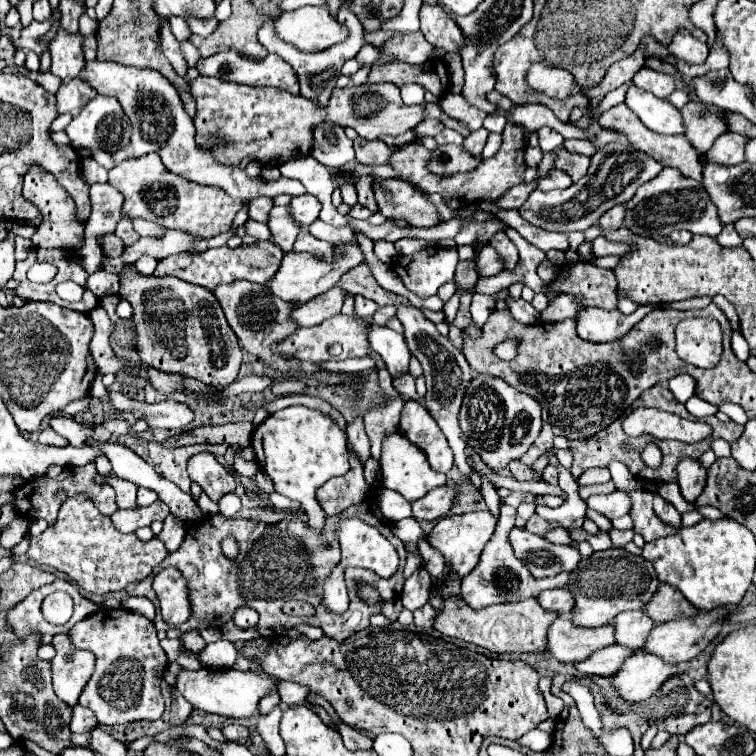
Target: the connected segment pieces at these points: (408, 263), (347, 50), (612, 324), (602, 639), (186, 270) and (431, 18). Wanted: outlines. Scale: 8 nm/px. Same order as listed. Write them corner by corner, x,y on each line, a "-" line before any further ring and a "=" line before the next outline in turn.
429,246
413,256
397,258
397,274
405,282
407,290
425,300
437,294
439,286
453,280
457,262
457,248
=
339,14
339,22
343,24
343,26
347,26
347,30
349,30
349,36
345,38
345,42
339,42
339,44
335,44
335,46
331,46
331,48
327,48
327,50
321,50
321,52
311,52
311,54
305,54
305,52
297,52
297,48
293,48
293,46
289,46
289,44
281,44
281,40
277,40
277,36
273,36
273,22
265,22
263,24
263,28
259,28
259,32
257,32
257,36
259,36
259,42
269,50
269,52
275,52
275,54
279,54
285,62
289,62
291,66
293,66
293,70
297,72
297,78
299,78
299,84
301,84
301,96
307,96
307,98
315,98
315,100
319,100
319,104
327,104
327,100
329,100
329,96
331,96
331,90
335,88
335,82
337,82
337,78
339,78
339,74
341,74
341,66
349,60
349,58
353,58
361,48
363,48
363,44
367,42
365,40
365,34
363,34
363,28
361,28
361,24
357,22
357,18
353,20
345,20
343,18
343,14
=
639,306
633,314
625,316
619,310
583,308
577,314
577,332
589,342
613,342
623,338
649,310
651,306
=
559,616
547,630
547,650
545,656
557,662
577,662
585,660
593,650
613,644
613,624
603,624
597,628
577,628
567,616
=
255,242
251,246
241,244
239,248
221,246
221,248
211,248
211,250
199,252
199,254
179,252
179,254
167,256
167,258
157,262
153,276
173,274
173,276
177,276
185,282
193,282
195,286
203,286
207,290
215,290
219,284
229,284
229,282
235,282
235,280
249,280
249,282
265,284
277,272
281,258
283,258
283,250
277,248
271,242
=
421,6
421,32
435,46
447,54
461,52
465,46
465,36
459,24
441,6

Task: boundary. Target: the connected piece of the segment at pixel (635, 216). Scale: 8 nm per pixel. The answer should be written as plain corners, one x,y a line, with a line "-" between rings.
663,168
657,174
657,180
641,186
637,194
625,204
627,214
623,226
639,236
669,236
675,230
689,230
699,236
719,236
723,226
717,220
717,208
709,200
707,192
701,188
701,182
681,176
675,168

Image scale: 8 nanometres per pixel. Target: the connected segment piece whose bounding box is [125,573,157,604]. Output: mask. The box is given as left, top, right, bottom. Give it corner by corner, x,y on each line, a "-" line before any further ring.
151,573
145,580
141,580
141,582
131,582
131,584
127,584
127,594
129,596
145,596
145,598
149,598
153,604
157,604
157,598
155,598
155,592
153,592
152,583
155,575

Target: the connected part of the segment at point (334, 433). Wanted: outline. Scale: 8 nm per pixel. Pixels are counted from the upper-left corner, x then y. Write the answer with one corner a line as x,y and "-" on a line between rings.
289,406
273,412
263,424
255,428
251,447
259,468
273,480
275,492
301,502
301,510
309,518
309,528
321,532
325,528
327,514
321,512
315,490
329,478
343,476
350,470
346,437
337,428
337,424
317,410
309,410
305,406

